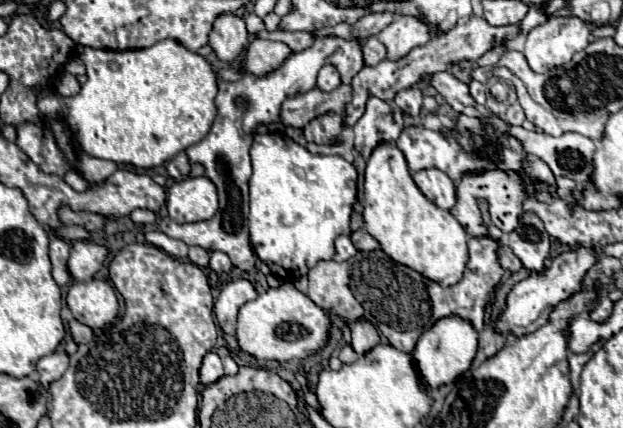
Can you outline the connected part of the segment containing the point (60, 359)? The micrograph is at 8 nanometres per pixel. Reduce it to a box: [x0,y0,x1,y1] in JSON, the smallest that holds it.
[36,350,68,390]

